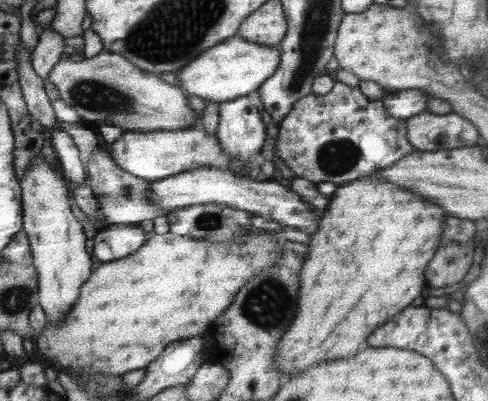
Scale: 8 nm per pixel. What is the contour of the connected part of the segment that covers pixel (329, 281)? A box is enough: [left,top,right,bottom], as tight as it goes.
[273,176,443,378]

